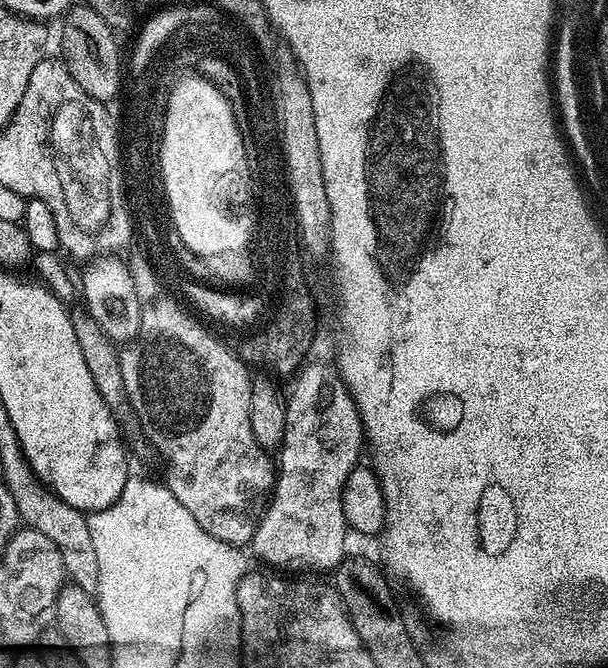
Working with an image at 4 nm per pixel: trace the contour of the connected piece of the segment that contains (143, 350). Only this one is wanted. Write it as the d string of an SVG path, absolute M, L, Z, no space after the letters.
M160 303L156 305L156 308L149 309L149 312L140 314L140 325L136 335L119 349L124 398L127 407L132 407L133 414L140 419L140 428L144 431L145 438L156 447L157 454L168 463L164 468L165 478L163 477L163 479L166 481L166 487L174 494L174 498L178 498L178 502L182 502L182 506L186 506L186 510L190 510L190 514L194 514L194 522L198 522L198 526L202 526L202 530L206 530L206 534L227 544L244 546L251 541L260 524L260 518L264 515L264 509L270 503L270 493L276 482L278 468L273 457L272 460L268 457L271 456L269 449L263 448L254 438L254 430L250 430L252 376L249 365L243 362L228 344L224 345L214 333L207 332L191 314L193 315L185 307L174 306L170 303Z

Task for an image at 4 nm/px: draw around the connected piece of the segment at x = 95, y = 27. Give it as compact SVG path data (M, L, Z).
M84 2L73 3L63 20L59 55L74 82L78 82L78 86L91 100L116 100L122 88L122 56L120 60L120 48L116 45L117 33L106 26L106 22L102 22L102 18L98 18L98 14L94 14L94 10Z

